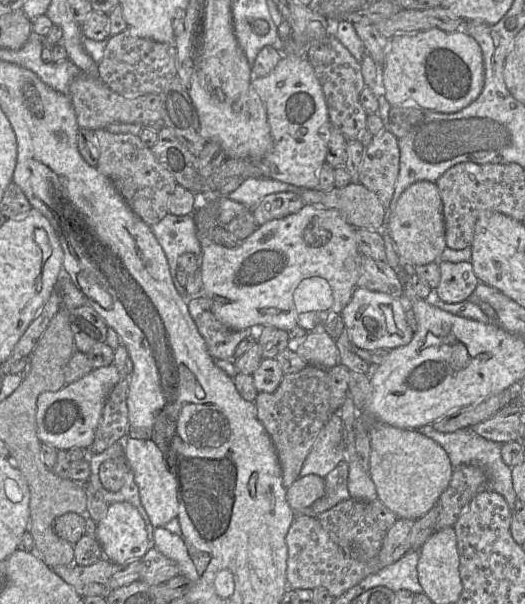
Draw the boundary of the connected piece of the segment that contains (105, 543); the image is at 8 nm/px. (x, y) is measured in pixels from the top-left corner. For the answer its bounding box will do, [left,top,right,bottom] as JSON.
[96,502,149,565]

